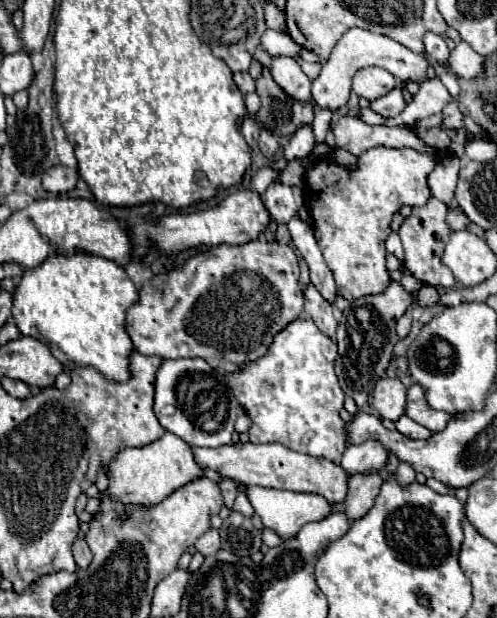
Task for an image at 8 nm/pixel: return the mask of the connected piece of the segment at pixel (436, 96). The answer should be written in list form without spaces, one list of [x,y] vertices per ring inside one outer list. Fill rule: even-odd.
[[[435,77],[429,81],[423,81],[423,85],[419,87],[419,93],[413,95],[413,101],[407,103],[407,107],[403,109],[403,113],[399,113],[393,119],[387,119],[385,125],[387,127],[395,127],[395,125],[409,125],[417,119],[423,117],[431,117],[435,113],[441,113],[441,109],[451,101],[453,97],[449,95],[449,91],[445,89],[445,85]]]

